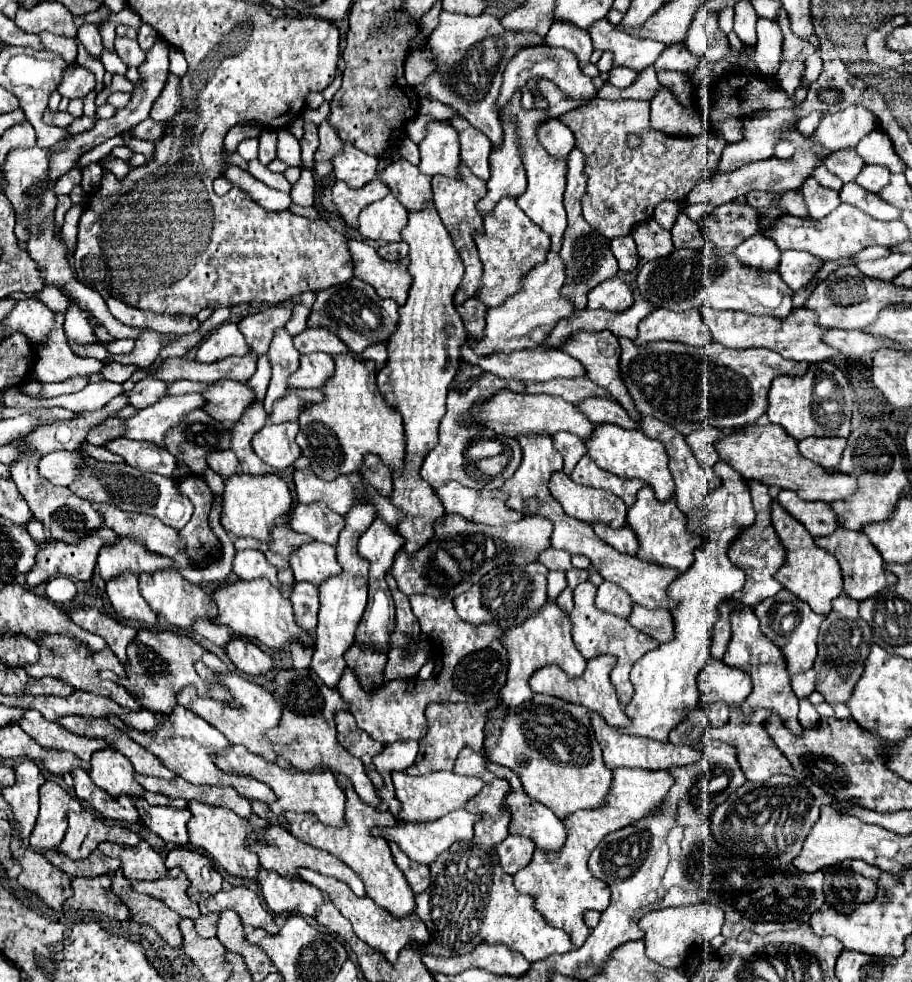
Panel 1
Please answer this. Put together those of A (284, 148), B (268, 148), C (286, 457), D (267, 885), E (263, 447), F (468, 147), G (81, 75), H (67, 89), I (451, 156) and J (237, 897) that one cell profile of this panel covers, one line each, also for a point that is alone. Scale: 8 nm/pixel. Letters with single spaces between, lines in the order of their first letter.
A
B
C E
D
F
G H
I
J

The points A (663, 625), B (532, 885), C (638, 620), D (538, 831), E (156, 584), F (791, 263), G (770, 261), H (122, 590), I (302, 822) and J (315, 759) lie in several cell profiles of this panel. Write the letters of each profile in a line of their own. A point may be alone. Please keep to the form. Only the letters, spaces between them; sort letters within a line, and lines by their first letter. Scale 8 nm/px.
A C
B
D
E
F
G
H
I
J

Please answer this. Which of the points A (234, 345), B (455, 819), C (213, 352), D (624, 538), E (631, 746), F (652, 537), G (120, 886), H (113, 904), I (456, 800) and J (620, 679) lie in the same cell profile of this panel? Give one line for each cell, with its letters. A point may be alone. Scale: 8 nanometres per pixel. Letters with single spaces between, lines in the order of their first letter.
A C
B
D
E
F
G
H
I
J

